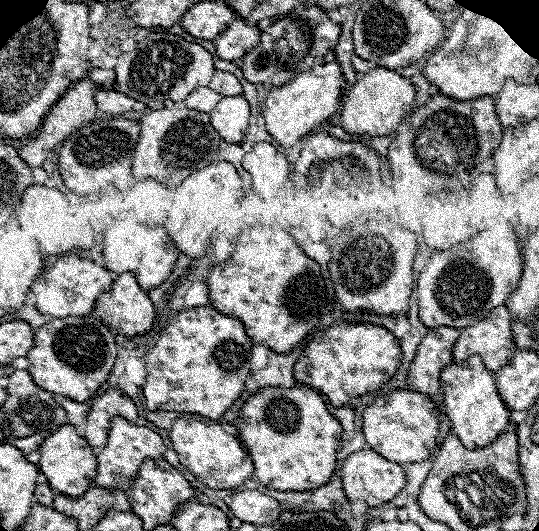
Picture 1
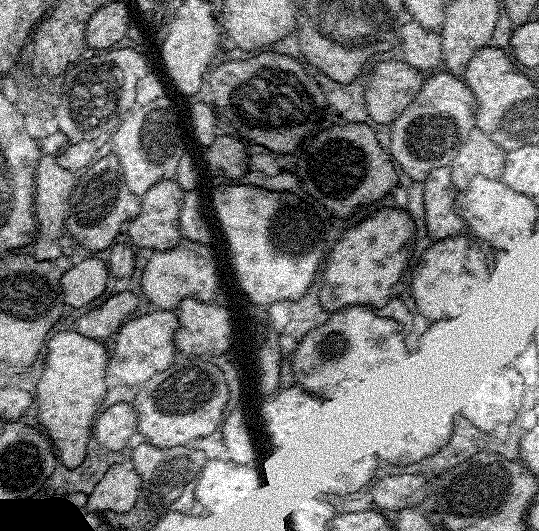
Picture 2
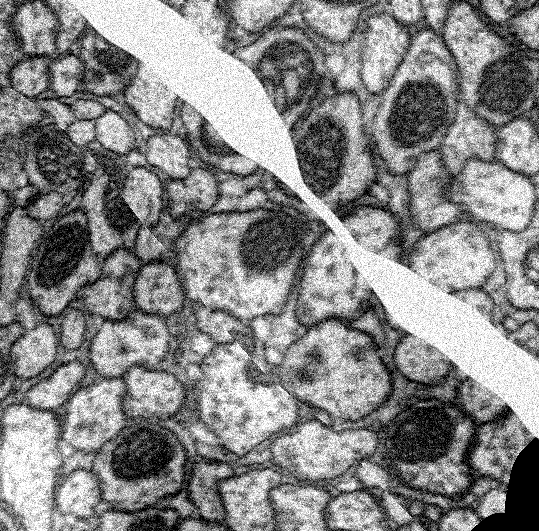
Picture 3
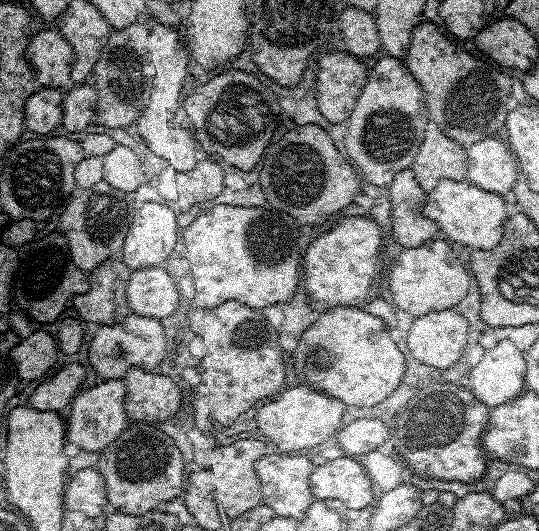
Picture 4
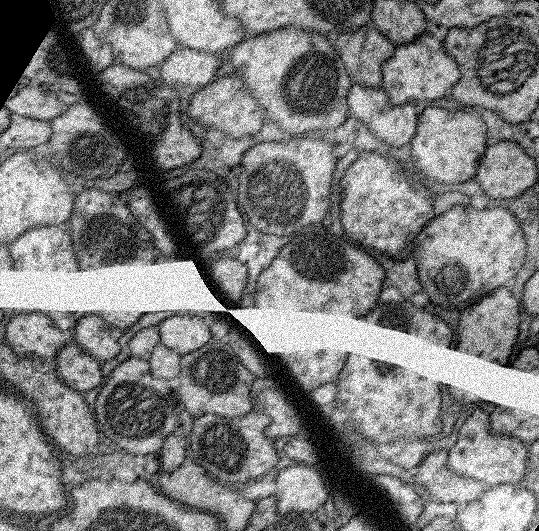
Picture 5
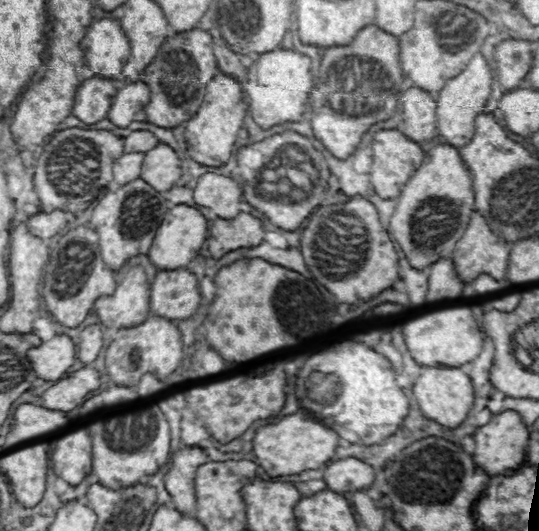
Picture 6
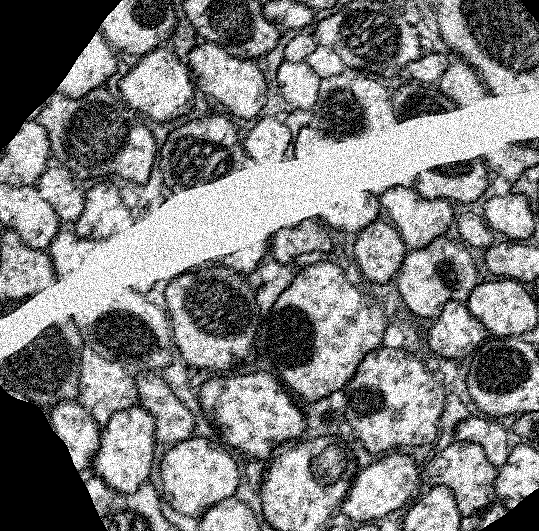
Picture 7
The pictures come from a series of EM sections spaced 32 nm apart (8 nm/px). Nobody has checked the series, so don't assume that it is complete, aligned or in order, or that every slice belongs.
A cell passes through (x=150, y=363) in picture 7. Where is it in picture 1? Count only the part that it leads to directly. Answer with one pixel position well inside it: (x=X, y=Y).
(x=467, y=283)

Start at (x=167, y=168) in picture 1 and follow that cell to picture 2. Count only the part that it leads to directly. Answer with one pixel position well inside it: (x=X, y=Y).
(x=151, y=143)

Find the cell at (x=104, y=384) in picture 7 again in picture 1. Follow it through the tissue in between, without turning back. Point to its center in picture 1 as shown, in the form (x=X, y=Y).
(x=492, y=339)

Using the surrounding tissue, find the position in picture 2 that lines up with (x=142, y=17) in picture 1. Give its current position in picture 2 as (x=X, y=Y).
(x=49, y=67)

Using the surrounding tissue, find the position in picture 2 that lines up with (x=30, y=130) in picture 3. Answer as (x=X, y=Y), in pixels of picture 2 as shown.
(x=68, y=66)

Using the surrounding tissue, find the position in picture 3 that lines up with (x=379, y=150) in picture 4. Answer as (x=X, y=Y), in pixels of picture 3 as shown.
(x=406, y=132)

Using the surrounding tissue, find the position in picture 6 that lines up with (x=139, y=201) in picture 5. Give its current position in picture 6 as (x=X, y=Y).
(x=220, y=87)

